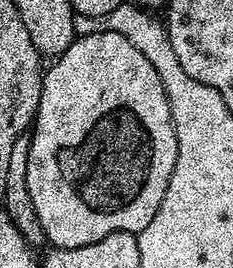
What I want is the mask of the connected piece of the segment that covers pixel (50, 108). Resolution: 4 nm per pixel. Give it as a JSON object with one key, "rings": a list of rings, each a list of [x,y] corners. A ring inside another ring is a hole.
{"rings":[[[98,31],[92,35],[79,35],[69,45],[69,49],[65,49],[54,60],[52,67],[48,66],[43,73],[43,88],[41,89],[41,101],[39,108],[35,114],[33,130],[30,132],[31,144],[29,145],[29,169],[27,170],[27,184],[29,185],[29,197],[33,197],[33,205],[37,209],[37,217],[41,220],[41,229],[45,229],[45,237],[47,243],[52,248],[58,249],[77,249],[81,245],[89,245],[93,241],[101,241],[101,237],[109,237],[109,233],[117,233],[118,231],[129,231],[138,233],[145,229],[145,225],[149,225],[149,221],[153,221],[153,213],[157,213],[157,209],[161,205],[161,197],[165,197],[165,189],[169,189],[169,177],[173,177],[173,165],[177,165],[177,133],[173,125],[173,117],[169,109],[169,97],[165,97],[165,85],[161,85],[161,77],[157,73],[157,69],[153,69],[153,65],[149,65],[148,59],[137,50],[137,45],[129,45],[129,41],[125,41],[125,37],[119,31]]]}

